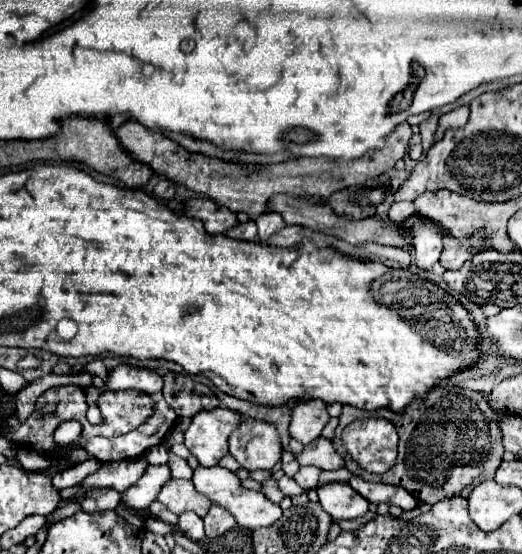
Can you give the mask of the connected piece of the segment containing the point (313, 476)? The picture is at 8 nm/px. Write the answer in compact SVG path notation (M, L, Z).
M301 466L299 472L293 476L297 480L297 484L305 490L311 490L311 488L317 488L319 486L319 474L321 470L319 468L313 468L313 466Z

